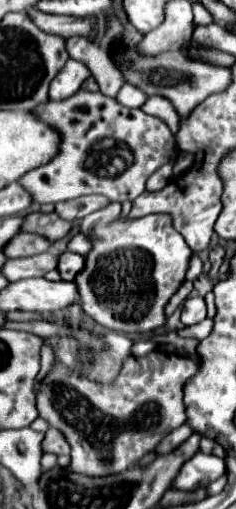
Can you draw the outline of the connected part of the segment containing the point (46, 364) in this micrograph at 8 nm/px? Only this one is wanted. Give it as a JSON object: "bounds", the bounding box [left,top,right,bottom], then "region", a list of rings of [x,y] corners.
{"bounds":[35,344,55,390],"region":[[[43,344],[40,351],[40,371],[38,373],[38,378],[36,381],[35,390],[38,389],[38,384],[43,377],[46,377],[49,374],[49,371],[53,368],[55,359],[54,359],[54,351],[51,347],[46,344]]]}

